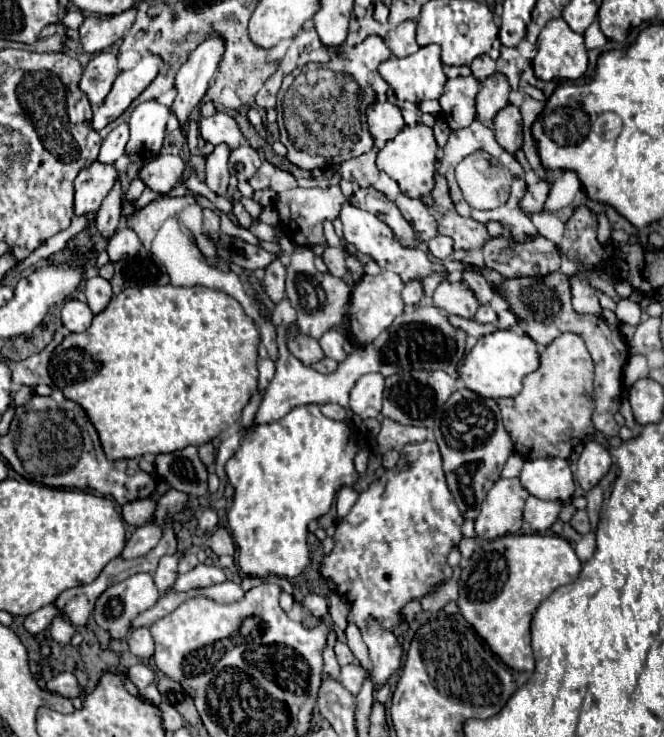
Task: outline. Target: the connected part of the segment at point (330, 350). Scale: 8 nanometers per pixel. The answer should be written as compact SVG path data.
M337 329L325 331L325 335L319 339L319 345L325 351L325 355L335 359L337 363L347 359L347 351L343 349L343 343L345 343L345 335L341 331L337 331Z

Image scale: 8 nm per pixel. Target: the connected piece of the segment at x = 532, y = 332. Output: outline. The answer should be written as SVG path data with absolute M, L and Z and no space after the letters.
M553 271L549 273L547 277L515 277L515 279L505 279L501 283L489 283L493 289L499 291L499 295L509 303L511 311L515 313L519 325L525 323L525 333L535 341L535 343L543 343L543 345L549 345L555 337L563 335L565 331L571 331L571 333L577 333L591 357L593 357L593 365L595 365L595 413L593 413L593 425L595 429L603 431L607 437L615 437L619 433L619 425L615 423L615 413L619 411L619 395L621 395L621 373L623 373L623 365L627 363L627 357L629 357L629 347L625 343L625 337L621 335L619 327L609 327L605 323L603 317L597 317L597 315L581 315L577 311L573 311L571 307L571 287L569 287L569 281L567 277L561 273L561 271Z

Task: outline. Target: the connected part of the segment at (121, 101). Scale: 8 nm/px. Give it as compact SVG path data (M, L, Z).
M149 53L149 55L143 55L143 59L133 69L121 71L105 103L97 107L93 113L93 121L91 121L93 129L101 131L105 125L115 121L141 95L141 91L157 77L161 63L163 59L159 55Z

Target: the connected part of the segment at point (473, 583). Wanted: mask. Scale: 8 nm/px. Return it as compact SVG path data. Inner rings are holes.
M503 535L493 541L481 541L471 555L467 567L463 567L459 577L459 611L465 617L467 623L473 625L477 635L491 647L495 655L501 657L501 661L515 669L515 671L533 671L535 659L531 651L531 635L529 635L529 623L543 599L547 599L557 587L573 583L581 571L581 561L577 559L571 543L567 539L561 539L557 535Z

